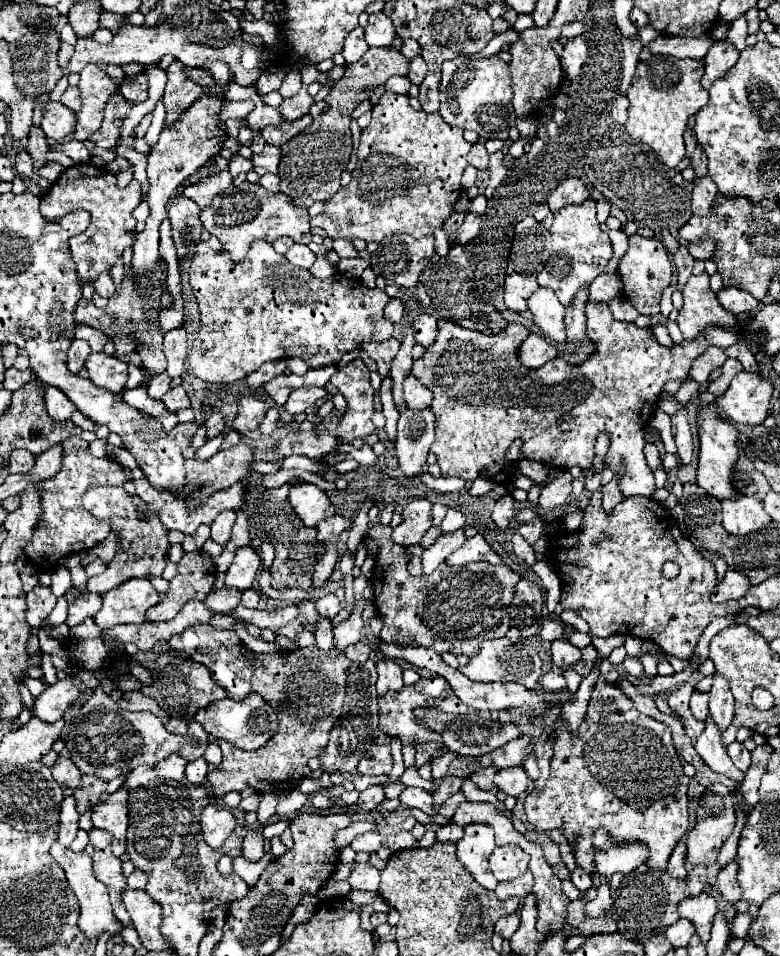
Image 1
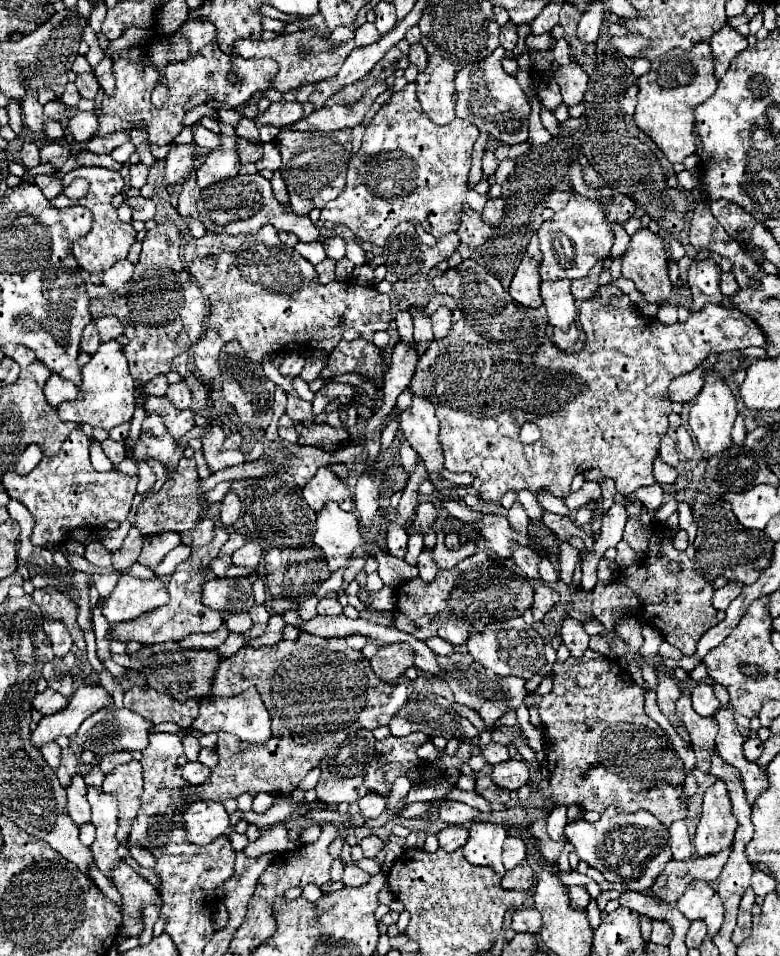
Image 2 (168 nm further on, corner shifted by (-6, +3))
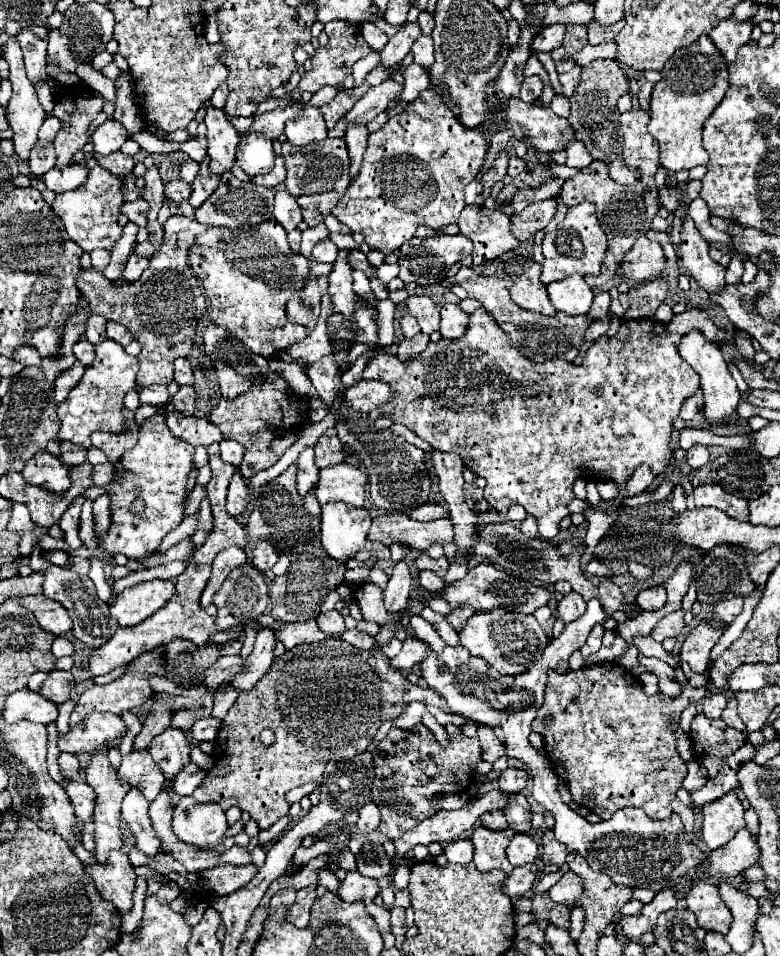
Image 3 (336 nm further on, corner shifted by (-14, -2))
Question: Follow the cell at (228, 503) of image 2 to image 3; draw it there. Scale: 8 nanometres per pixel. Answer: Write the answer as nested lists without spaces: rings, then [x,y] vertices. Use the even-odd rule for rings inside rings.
[[[237,471],[237,473],[231,477],[229,493],[227,493],[227,511],[229,511],[229,515],[233,515],[233,517],[243,515],[247,503],[249,503],[247,481],[245,481],[245,477]]]

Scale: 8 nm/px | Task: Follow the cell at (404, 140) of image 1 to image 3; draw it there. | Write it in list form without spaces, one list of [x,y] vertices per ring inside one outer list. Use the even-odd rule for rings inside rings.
[[[425,89],[415,103],[369,135],[363,169],[331,213],[351,231],[363,233],[371,249],[389,255],[409,241],[419,225],[441,229],[457,223],[465,207],[465,187],[479,173],[485,151],[481,127],[463,127],[441,95]]]

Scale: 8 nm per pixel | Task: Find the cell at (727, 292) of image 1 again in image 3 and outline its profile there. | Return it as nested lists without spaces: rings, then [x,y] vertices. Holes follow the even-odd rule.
[[[733,255],[731,257],[731,263],[727,267],[727,283],[729,285],[735,285],[735,283],[741,283],[741,275],[743,275],[743,257],[739,255]]]

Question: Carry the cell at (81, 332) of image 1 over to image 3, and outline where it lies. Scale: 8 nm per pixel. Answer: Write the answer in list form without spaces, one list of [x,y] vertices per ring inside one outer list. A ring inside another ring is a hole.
[[[107,323],[105,333],[107,333],[109,339],[117,341],[121,347],[127,347],[133,341],[131,333],[127,333],[127,329],[123,329],[123,325],[119,325],[119,323]]]

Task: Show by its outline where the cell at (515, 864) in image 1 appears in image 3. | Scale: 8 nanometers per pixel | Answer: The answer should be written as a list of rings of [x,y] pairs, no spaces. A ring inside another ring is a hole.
[[[515,833],[515,837],[511,839],[511,843],[507,847],[509,863],[513,867],[519,867],[519,865],[533,863],[537,857],[539,857],[537,843],[529,835],[525,835],[525,833]]]

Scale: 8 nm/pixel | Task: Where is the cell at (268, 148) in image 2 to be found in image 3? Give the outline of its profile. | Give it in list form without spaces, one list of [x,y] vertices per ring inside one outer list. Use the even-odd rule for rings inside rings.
[[[277,157],[275,159],[275,165],[269,173],[265,175],[255,175],[251,181],[255,185],[261,185],[261,187],[277,187],[281,181],[285,179],[285,165],[283,165],[283,157]]]

